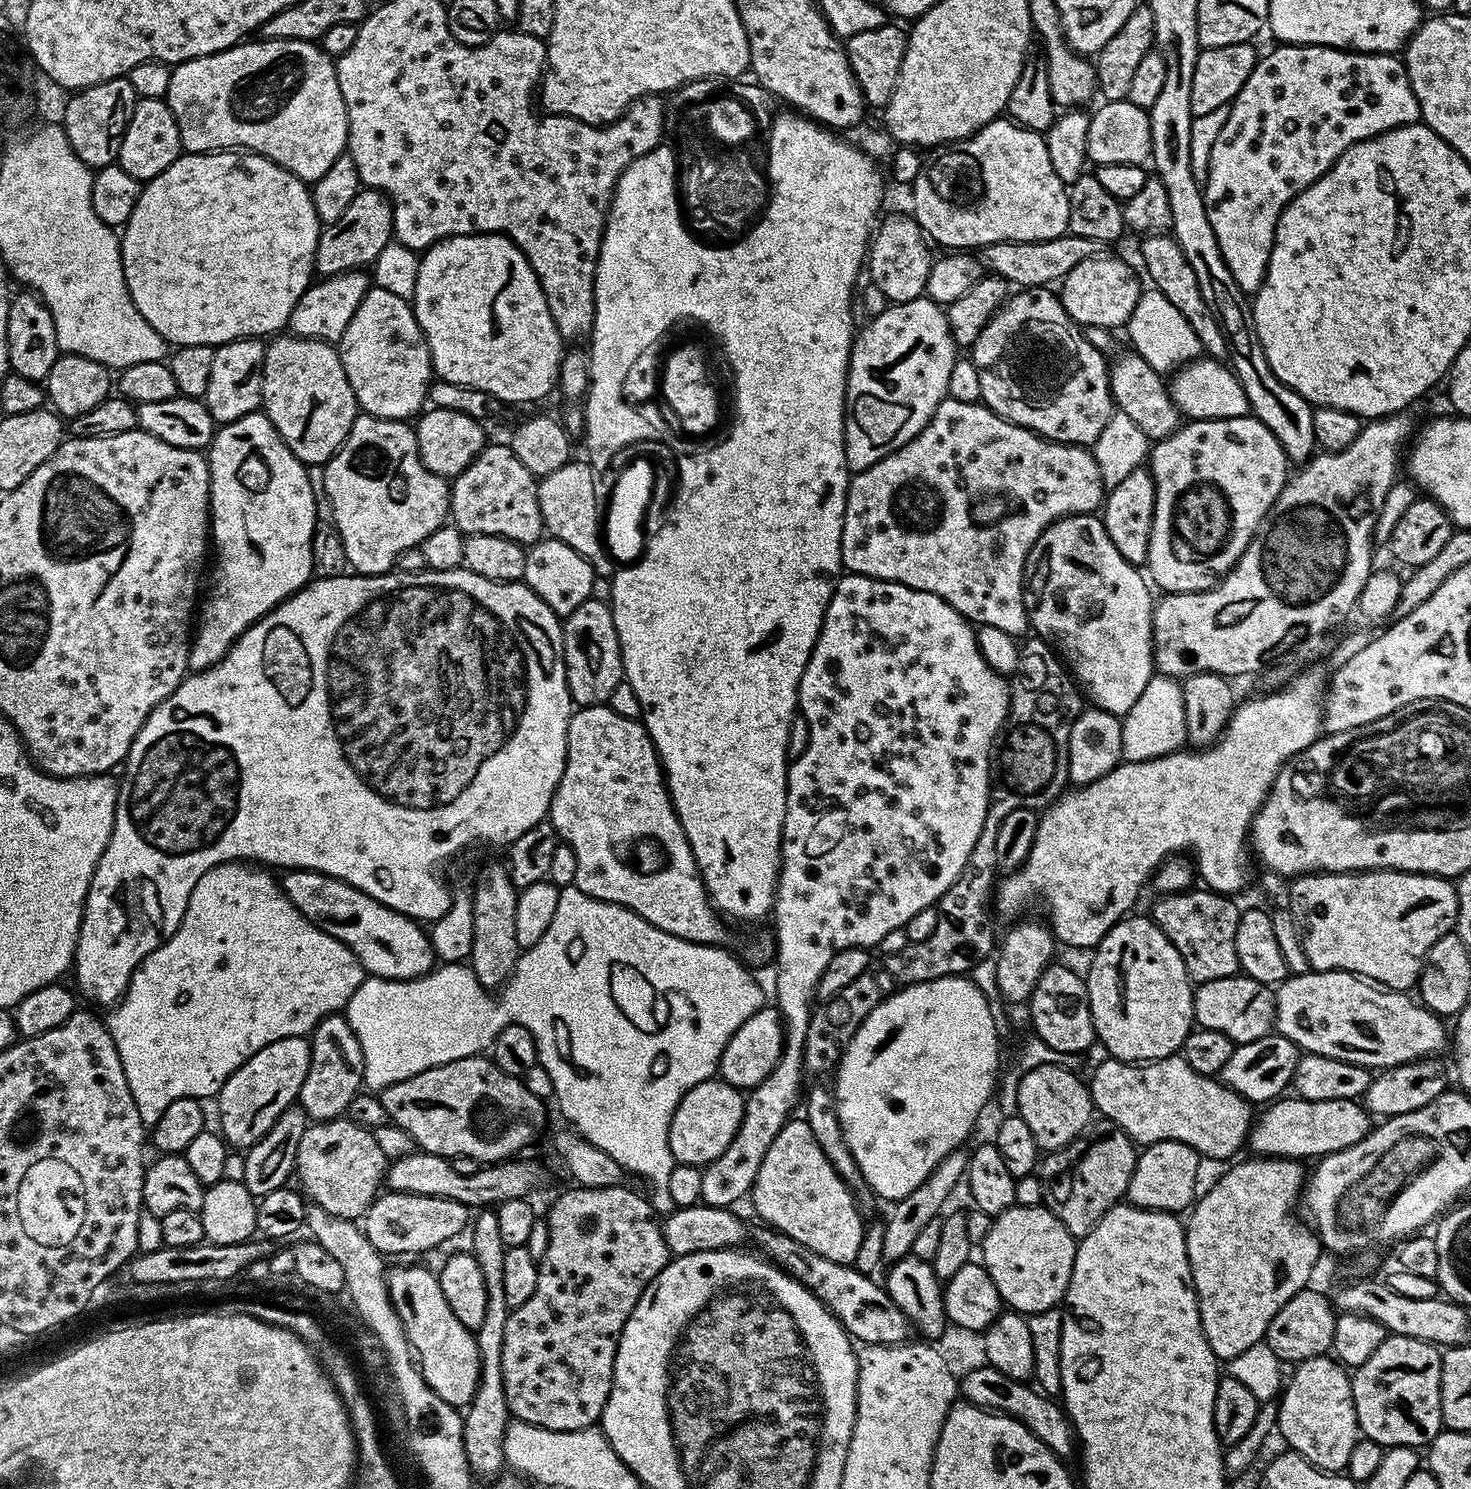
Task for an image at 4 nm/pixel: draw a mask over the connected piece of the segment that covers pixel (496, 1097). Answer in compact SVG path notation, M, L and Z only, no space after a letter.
M477 1054L422 1070L422 1074L391 1084L379 1093L379 1098L382 1106L386 1106L389 1121L406 1130L419 1151L445 1158L465 1156L487 1166L511 1160L523 1153L520 1151L527 1144L534 1143L536 1135L544 1128L544 1104L524 1083L521 1077L507 1076L498 1070L487 1055Z

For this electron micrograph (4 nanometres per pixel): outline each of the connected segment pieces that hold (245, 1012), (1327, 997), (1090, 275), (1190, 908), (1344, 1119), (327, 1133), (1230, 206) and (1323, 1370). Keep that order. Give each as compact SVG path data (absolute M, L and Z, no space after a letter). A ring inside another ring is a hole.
M240 862L220 864L206 874L202 874L202 878L198 878L198 886L194 886L190 894L186 914L178 930L136 967L122 999L109 1011L113 1012L106 1016L108 1033L110 1038L114 1038L118 1058L122 1058L126 1086L130 1086L130 1094L134 1094L138 1114L144 1119L145 1125L156 1124L158 1118L162 1118L162 1110L166 1110L170 1102L178 1102L178 1098L194 1098L203 1101L204 1096L219 1097L226 1078L230 1078L230 1074L234 1074L234 1070L238 1070L238 1066L245 1064L251 1056L258 1054L262 1046L270 1046L270 1042L278 1042L282 1038L291 1036L307 1037L316 1029L321 1020L347 1009L354 990L358 990L358 986L366 978L364 967L342 941L311 924L297 910L294 902L290 902L290 898L277 881L275 884L266 873L255 872L252 868L255 867L245 866Z
M1309 970L1301 976L1289 975L1283 984L1275 989L1276 994L1276 1018L1274 1028L1277 1033L1286 1038L1290 1038L1290 1042L1294 1042L1305 1053L1314 1056L1325 1056L1326 1058L1334 1058L1342 1062L1350 1062L1357 1064L1369 1070L1383 1070L1386 1068L1394 1068L1399 1064L1406 1062L1414 1062L1415 1060L1423 1060L1425 1058L1435 1057L1440 1054L1444 1048L1444 1024L1445 1021L1437 1016L1435 1012L1429 1012L1427 1008L1421 1006L1415 999L1414 1001L1408 997L1409 993L1404 990L1385 990L1383 987L1377 986L1375 983L1369 982L1361 977L1355 976L1352 972L1314 972Z
M1111 254L1092 256L1086 262L1078 262L1070 274L1066 274L1058 288L1058 295L1066 314L1075 324L1085 329L1123 329L1138 302L1142 285L1141 277L1132 271L1127 259L1115 260Z
M1211 890L1196 891L1161 895L1160 901L1150 911L1152 923L1157 924L1166 938L1170 938L1174 950L1182 954L1182 962L1193 985L1223 976L1235 976L1240 972L1234 936L1238 934L1238 918L1242 911L1241 905L1236 905L1231 895Z
M1280 1098L1259 1113L1250 1133L1250 1148L1260 1158L1291 1158L1303 1161L1304 1156L1323 1158L1329 1152L1341 1152L1354 1146L1370 1130L1369 1113L1360 1100L1302 1100Z
M347 1118L321 1120L309 1123L302 1142L298 1142L294 1176L300 1179L303 1195L315 1207L338 1218L359 1221L381 1191L389 1163L369 1129L359 1128Z
M1280 44L1273 52L1268 52L1257 59L1250 78L1246 78L1246 86L1238 90L1238 94L1232 99L1228 108L1226 126L1218 130L1218 138L1207 149L1206 161L1208 160L1208 181L1205 179L1202 184L1204 193L1204 205L1206 206L1206 218L1210 218L1210 227L1214 229L1214 238L1218 238L1218 250L1222 250L1222 258L1226 266L1230 266L1230 274L1234 274L1234 282L1245 294L1255 294L1264 281L1264 275L1270 262L1270 254L1274 246L1274 234L1278 226L1278 218L1285 206L1302 190L1306 190L1322 174L1334 166L1334 162L1350 146L1354 146L1363 140L1369 140L1383 132L1389 132L1392 128L1401 128L1407 124L1415 124L1420 120L1420 107L1418 98L1410 86L1408 71L1403 59L1399 55L1386 52L1349 52L1342 48L1327 48L1321 44Z
M1328 1354L1299 1361L1295 1368L1292 1381L1283 1385L1278 1400L1278 1429L1285 1436L1287 1447L1299 1456L1305 1456L1315 1468L1323 1472L1343 1473L1361 1435L1349 1373L1343 1364Z

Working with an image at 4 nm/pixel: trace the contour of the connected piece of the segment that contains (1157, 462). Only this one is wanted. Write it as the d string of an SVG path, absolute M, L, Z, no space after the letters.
M1228 416L1225 420L1211 420L1211 418L1205 418L1203 420L1194 420L1188 423L1185 423L1183 426L1176 429L1175 432L1172 433L1171 436L1167 436L1164 440L1157 440L1155 443L1151 445L1150 448L1150 471L1153 478L1153 482L1156 484L1156 497L1154 498L1154 510L1153 510L1153 522L1150 526L1149 532L1149 544L1148 544L1148 556L1146 563L1146 572L1150 577L1151 583L1153 585L1156 584L1163 590L1165 593L1171 594L1174 592L1209 592L1212 588L1217 587L1220 581L1224 579L1225 576L1231 572L1232 567L1230 566L1230 562L1240 561L1242 558L1243 550L1226 550L1226 558L1222 556L1220 558L1220 564L1194 564L1194 562L1178 562L1174 556L1172 556L1172 552L1168 552L1168 538L1170 538L1170 506L1172 506L1172 502L1174 502L1174 498L1176 498L1176 494L1182 490L1182 488L1186 488L1190 482L1194 482L1194 480L1204 480L1204 478L1208 478L1208 452L1214 452L1214 458L1216 460L1210 460L1210 462L1214 462L1214 466L1218 466L1218 474L1222 474L1222 476L1216 476L1216 482L1218 484L1222 484L1224 486L1224 490L1228 492L1228 498L1230 498L1230 502L1232 502L1232 506L1236 508L1236 512L1240 514L1240 518L1236 518L1236 526L1234 528L1238 528L1238 532L1240 532L1240 536L1244 536L1246 540L1244 540L1245 546L1248 548L1250 546L1250 542L1255 538L1256 531L1260 529L1260 524L1263 522L1265 518L1268 516L1268 511L1274 506L1274 502L1278 498L1280 494L1282 494L1282 490L1284 489L1285 484L1288 483L1290 479L1290 471L1288 472L1288 468L1290 469L1290 461L1286 453L1284 453L1284 448L1278 442L1278 438L1274 438L1274 434L1272 433L1272 428L1269 425L1264 425L1262 421L1255 420L1252 416Z

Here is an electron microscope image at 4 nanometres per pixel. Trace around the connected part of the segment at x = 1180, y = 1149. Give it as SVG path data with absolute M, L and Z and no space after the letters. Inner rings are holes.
M1167 1140L1147 1145L1136 1157L1136 1169L1130 1178L1127 1203L1134 1208L1148 1208L1151 1212L1183 1213L1193 1207L1197 1199L1196 1179L1200 1176L1200 1153L1182 1142Z

